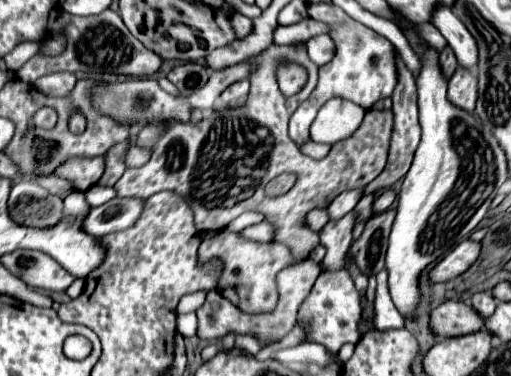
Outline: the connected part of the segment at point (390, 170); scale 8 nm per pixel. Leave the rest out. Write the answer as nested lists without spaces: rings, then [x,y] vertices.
[[[400,55],[396,57],[396,65],[398,65],[398,85],[392,93],[392,111],[394,111],[394,133],[392,133],[392,141],[390,141],[390,155],[388,155],[388,163],[384,167],[384,171],[370,183],[366,185],[364,193],[380,193],[384,189],[388,189],[392,183],[396,183],[398,179],[402,179],[414,159],[414,151],[420,143],[420,123],[418,123],[418,107],[416,107],[416,81],[412,77],[412,73],[408,71],[408,67],[404,65],[404,61],[400,59]]]

